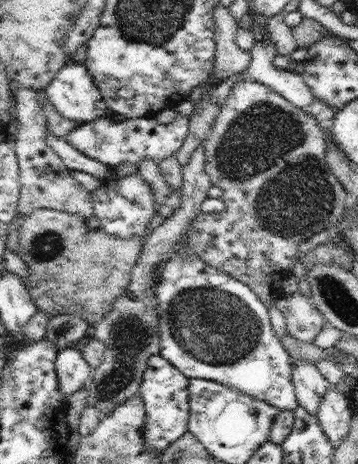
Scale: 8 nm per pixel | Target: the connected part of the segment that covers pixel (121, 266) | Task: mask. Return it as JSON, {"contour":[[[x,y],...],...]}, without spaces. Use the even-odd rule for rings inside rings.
{"contour":[[[39,208],[26,215],[18,228],[19,258],[29,270],[22,280],[33,303],[50,318],[59,314],[79,314],[91,327],[99,324],[113,310],[119,294],[127,292],[131,272],[139,260],[145,238],[165,220],[165,217],[155,213],[143,235],[123,239],[101,228],[90,228],[77,213]]]}

